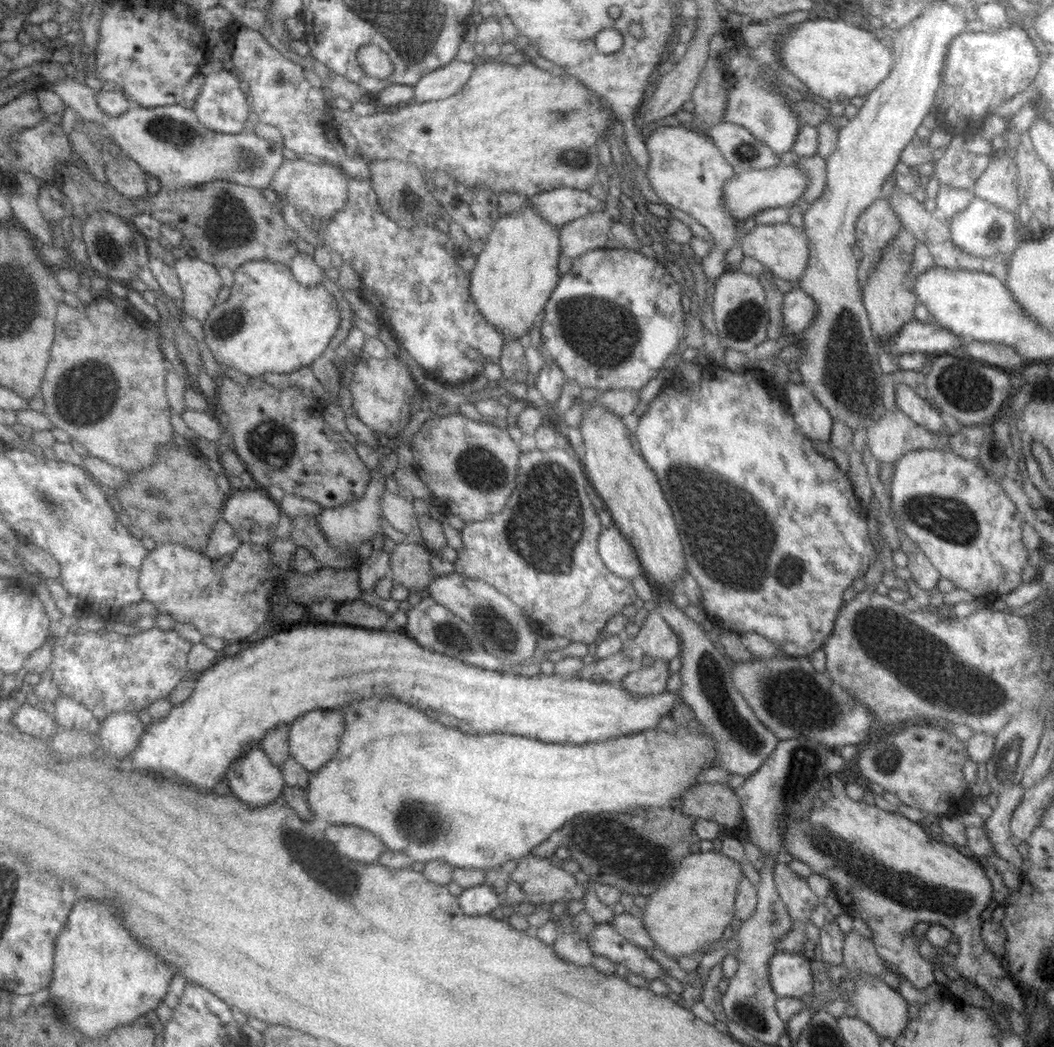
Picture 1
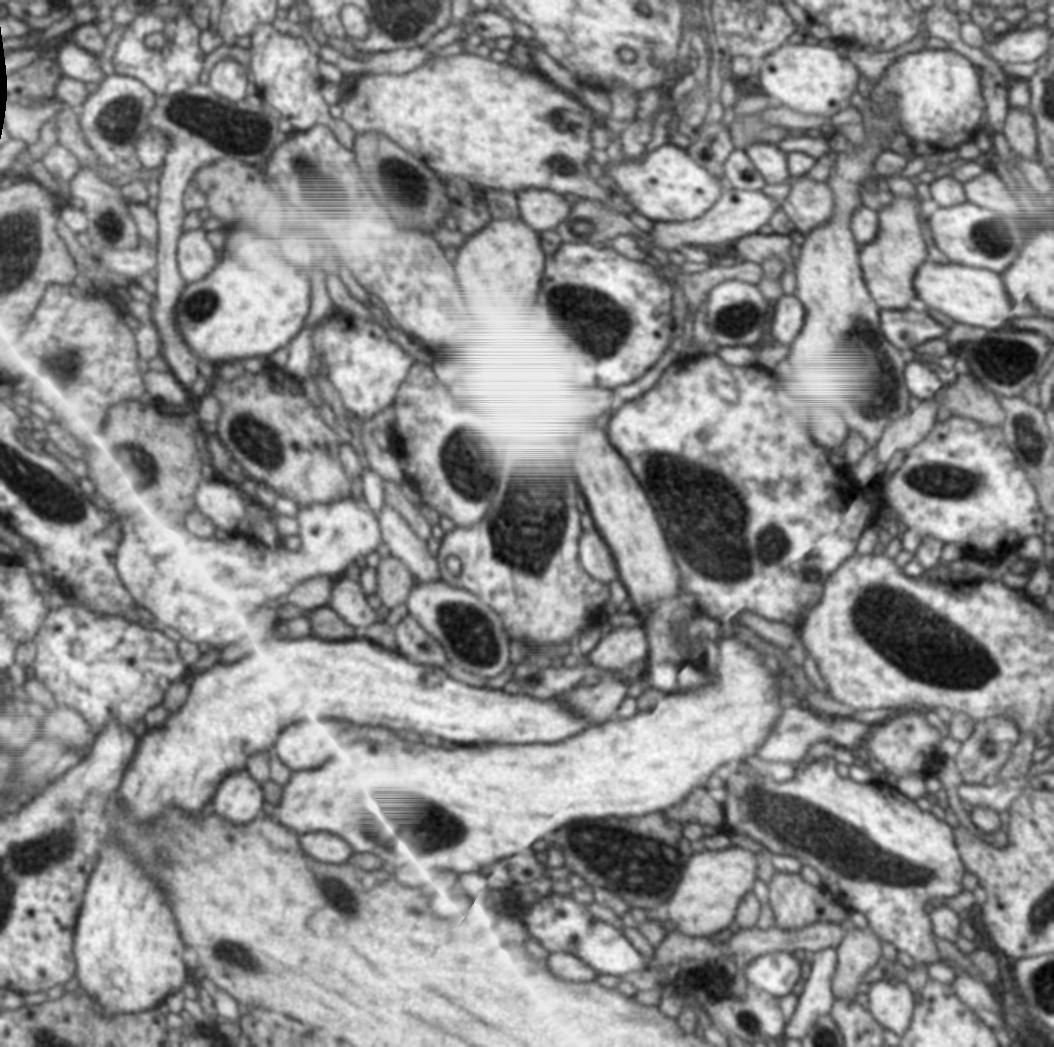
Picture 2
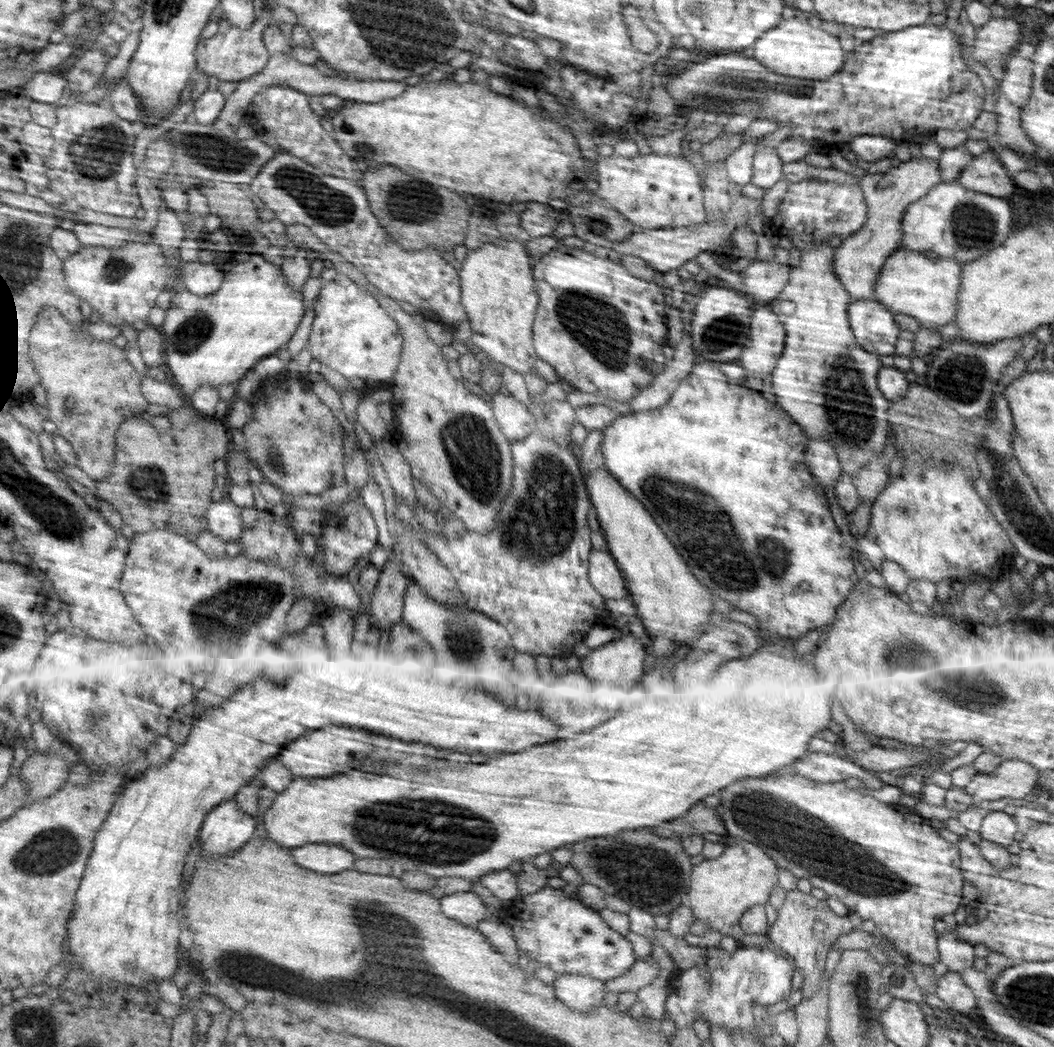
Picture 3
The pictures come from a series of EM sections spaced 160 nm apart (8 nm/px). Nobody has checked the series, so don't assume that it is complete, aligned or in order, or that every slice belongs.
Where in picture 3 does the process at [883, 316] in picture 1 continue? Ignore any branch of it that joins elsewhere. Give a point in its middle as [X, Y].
[858, 259]

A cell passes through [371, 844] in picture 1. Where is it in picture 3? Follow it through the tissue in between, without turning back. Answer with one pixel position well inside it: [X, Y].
[329, 859]

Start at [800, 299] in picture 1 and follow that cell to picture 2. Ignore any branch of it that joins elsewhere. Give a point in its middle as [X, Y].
[788, 312]

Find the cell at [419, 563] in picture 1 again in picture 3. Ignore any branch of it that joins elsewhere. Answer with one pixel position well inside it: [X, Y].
[386, 605]

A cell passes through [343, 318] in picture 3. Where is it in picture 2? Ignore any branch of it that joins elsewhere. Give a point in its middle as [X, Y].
[365, 365]

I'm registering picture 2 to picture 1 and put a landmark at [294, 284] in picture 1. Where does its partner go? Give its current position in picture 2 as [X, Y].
[284, 253]

